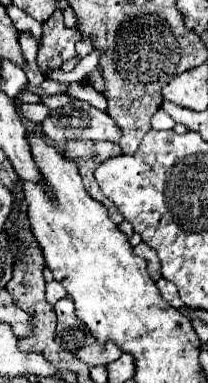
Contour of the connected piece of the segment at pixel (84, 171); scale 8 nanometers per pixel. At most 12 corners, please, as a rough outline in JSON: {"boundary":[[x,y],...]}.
{"boundary":[[67,141],[65,155],[77,165],[87,193],[107,207],[111,221],[123,221],[101,193],[93,173],[121,147],[109,141]]}

